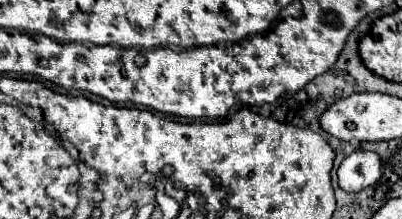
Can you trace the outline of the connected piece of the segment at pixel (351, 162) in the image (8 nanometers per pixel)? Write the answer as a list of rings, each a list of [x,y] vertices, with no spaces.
[[[357,149],[341,161],[337,175],[343,191],[359,193],[367,187],[373,187],[383,177],[383,159],[375,151]]]

